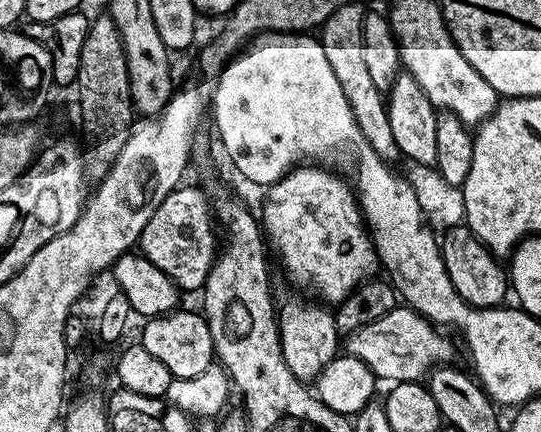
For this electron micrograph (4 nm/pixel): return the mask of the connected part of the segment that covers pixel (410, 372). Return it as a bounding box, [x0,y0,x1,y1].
[346,304,453,384]

